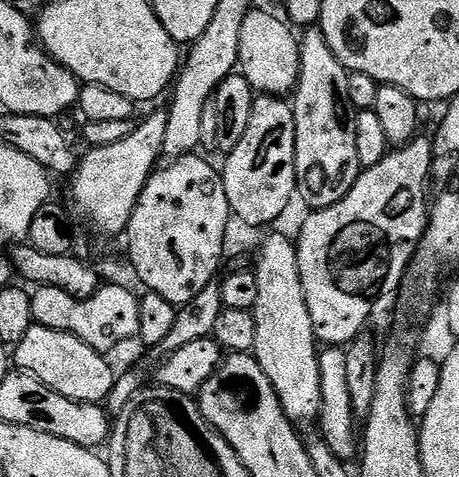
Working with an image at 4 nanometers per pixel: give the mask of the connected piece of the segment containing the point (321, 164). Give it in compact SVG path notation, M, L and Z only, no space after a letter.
M307 30L302 33L299 45L301 54L301 70L299 85L293 93L295 109L295 187L298 199L308 204L308 209L328 208L349 190L353 190L353 182L357 182L360 174L359 159L357 158L357 109L349 102L349 73L347 67L333 54L329 42L323 37L322 31Z

